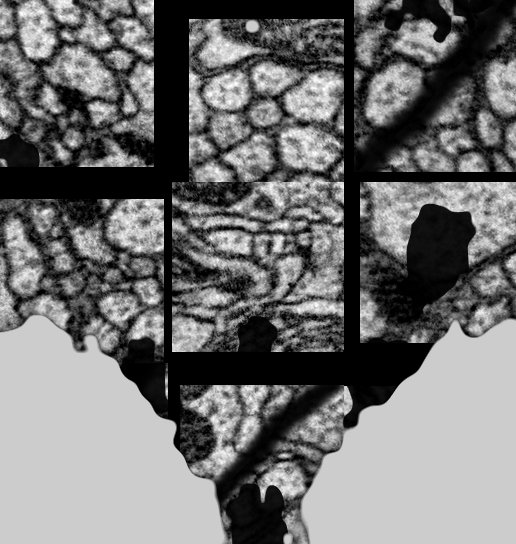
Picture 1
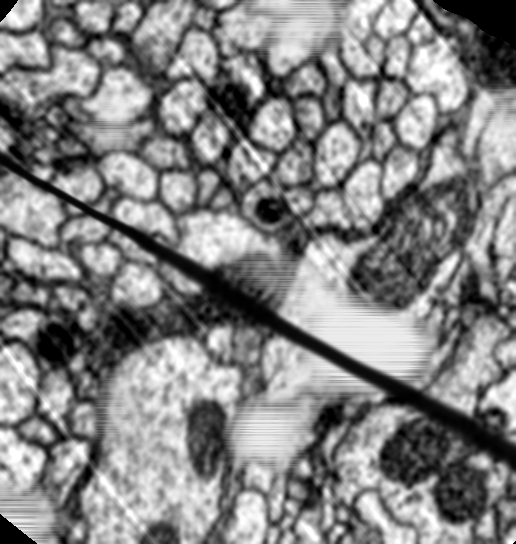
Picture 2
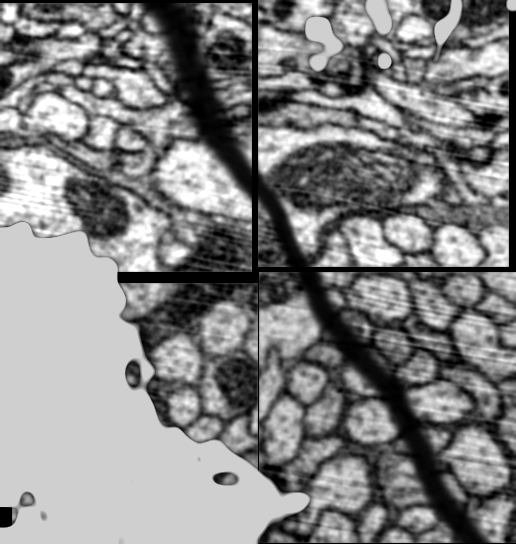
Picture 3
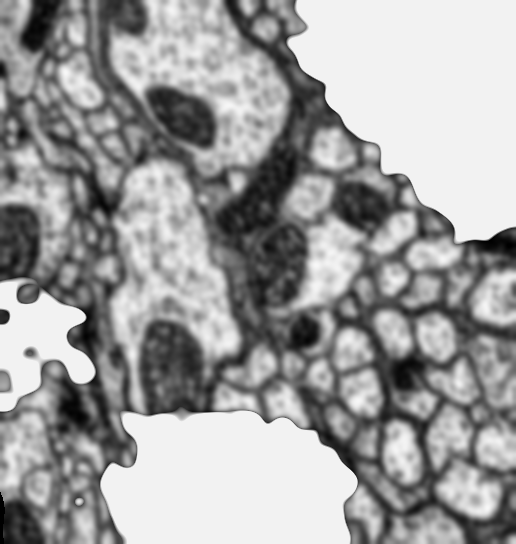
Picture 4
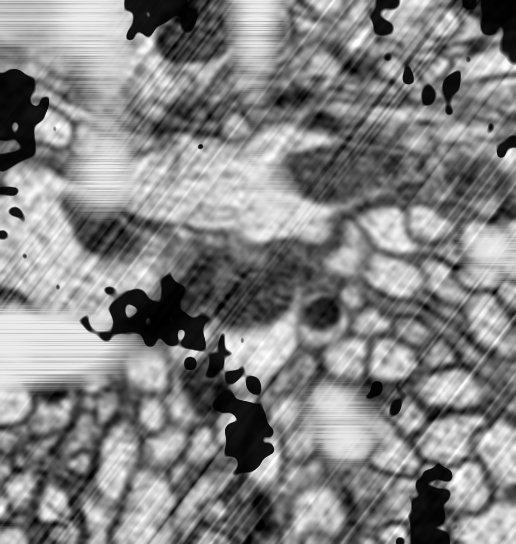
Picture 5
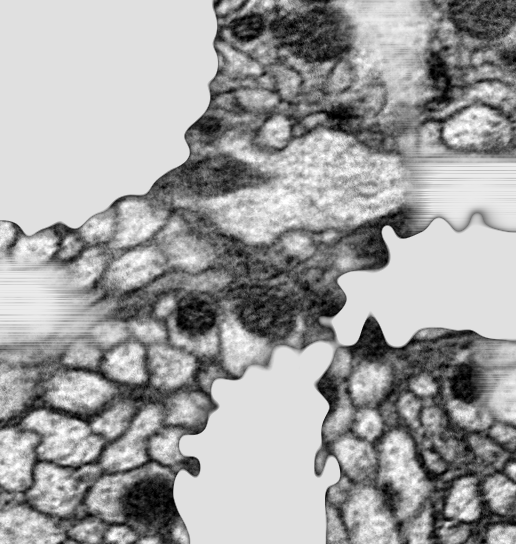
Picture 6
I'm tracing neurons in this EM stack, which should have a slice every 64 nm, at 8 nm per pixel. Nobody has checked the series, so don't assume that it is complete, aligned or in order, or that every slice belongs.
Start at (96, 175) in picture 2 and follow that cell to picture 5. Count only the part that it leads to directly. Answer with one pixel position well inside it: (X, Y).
(213, 484)

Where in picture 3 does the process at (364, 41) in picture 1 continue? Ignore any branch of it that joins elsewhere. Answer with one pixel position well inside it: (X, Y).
(488, 400)

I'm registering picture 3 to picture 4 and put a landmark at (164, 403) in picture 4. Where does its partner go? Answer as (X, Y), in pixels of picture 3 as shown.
(349, 166)

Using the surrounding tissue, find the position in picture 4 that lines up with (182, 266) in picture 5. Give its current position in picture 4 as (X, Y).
(240, 198)

